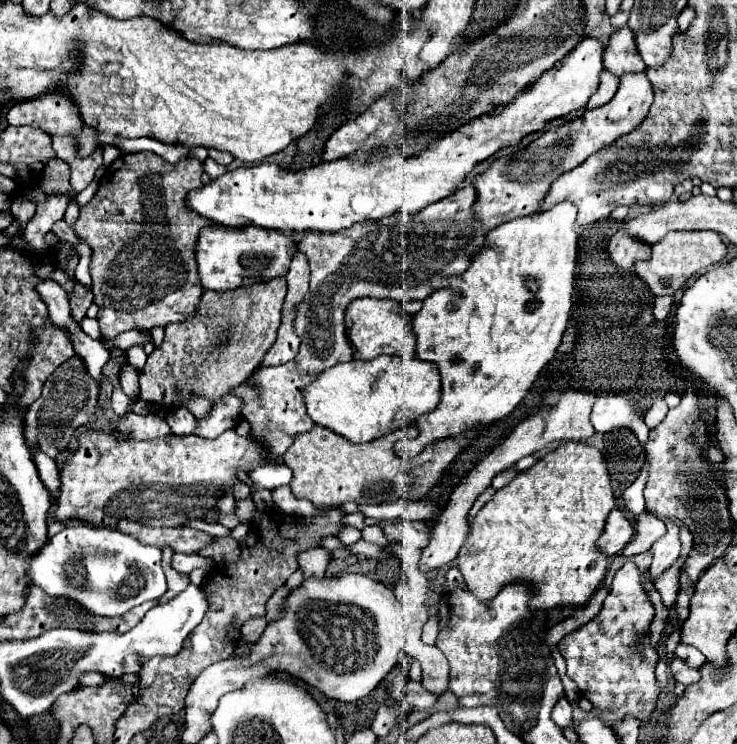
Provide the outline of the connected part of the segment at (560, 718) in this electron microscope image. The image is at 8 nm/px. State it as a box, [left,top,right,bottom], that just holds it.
[552,697,572,727]

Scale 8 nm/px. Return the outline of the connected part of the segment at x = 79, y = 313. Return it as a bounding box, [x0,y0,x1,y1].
[70,285,94,321]

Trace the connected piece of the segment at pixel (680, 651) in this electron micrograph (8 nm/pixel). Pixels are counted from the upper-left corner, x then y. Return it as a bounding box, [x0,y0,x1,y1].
[674,645,706,669]

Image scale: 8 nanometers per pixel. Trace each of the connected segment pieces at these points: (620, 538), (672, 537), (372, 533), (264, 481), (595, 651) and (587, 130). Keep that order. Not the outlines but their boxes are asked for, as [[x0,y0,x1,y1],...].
[[598,509,634,555],[650,519,680,581],[362,525,388,549],[248,465,292,489],[558,561,660,725],[472,73,654,231]]

